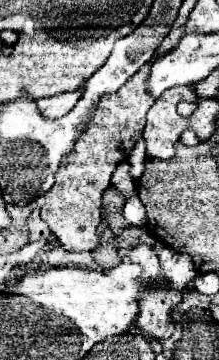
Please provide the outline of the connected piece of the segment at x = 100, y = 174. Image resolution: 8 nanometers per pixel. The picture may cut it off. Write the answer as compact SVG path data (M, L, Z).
M150 63L142 65L116 93L102 95L94 115L88 119L88 127L76 139L70 155L62 159L54 187L44 195L40 215L66 251L92 251L100 245L96 229L102 219L102 193L110 187L116 165L128 159L136 139L142 135L146 113L154 103L154 97L146 91L148 75Z

